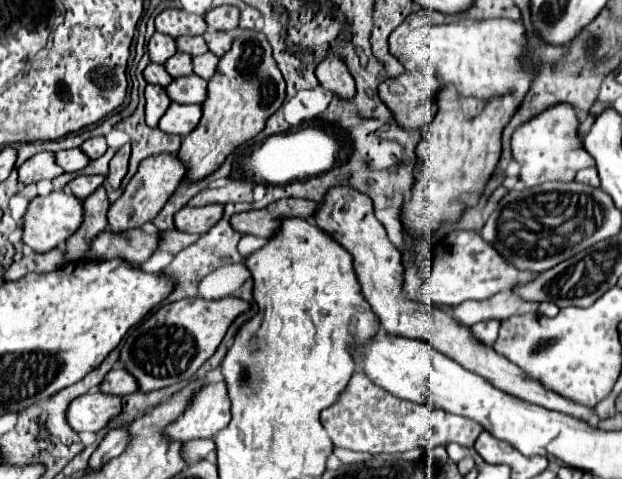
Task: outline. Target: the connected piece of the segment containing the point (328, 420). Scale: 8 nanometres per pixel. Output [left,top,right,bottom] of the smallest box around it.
[321,373,481,453]

